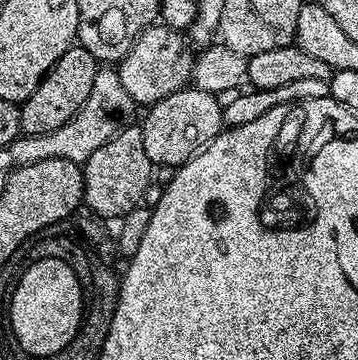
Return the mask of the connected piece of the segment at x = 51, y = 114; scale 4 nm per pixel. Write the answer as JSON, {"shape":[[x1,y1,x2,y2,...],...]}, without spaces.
{"shape":[[75,45,56,61,56,65,40,81,36,93,28,97,26,102,21,104,22,112,22,135,43,135,52,133,52,129,60,129,64,121,71,119,88,101,88,93,92,93,92,81,96,81,96,73,100,70,100,64,97,59,88,53,81,45]]}

